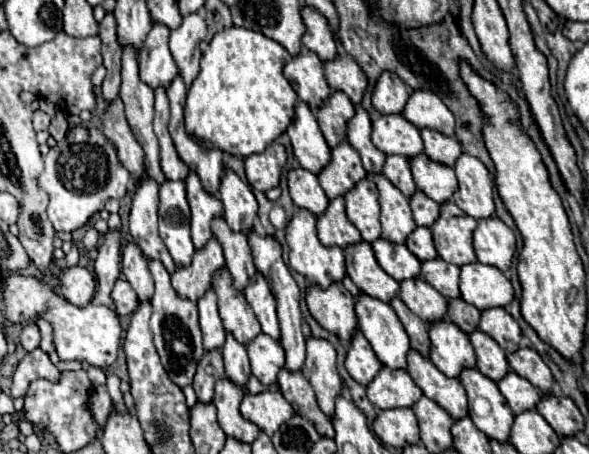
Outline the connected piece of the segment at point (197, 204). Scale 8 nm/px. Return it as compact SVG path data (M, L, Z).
M190 170L186 178L186 198L192 210L192 242L198 248L212 238L210 218L216 218L218 214L222 214L222 202L220 198L204 190L194 170Z

